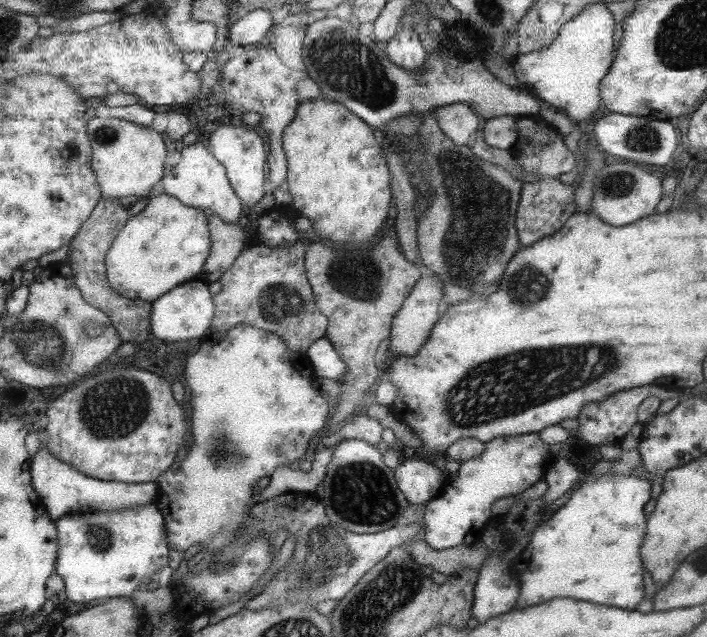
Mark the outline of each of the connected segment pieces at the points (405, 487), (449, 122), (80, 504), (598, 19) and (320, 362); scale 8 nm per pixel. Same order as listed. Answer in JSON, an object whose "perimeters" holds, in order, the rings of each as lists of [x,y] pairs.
{"perimeters":[[[[409,455],[399,462],[395,477],[400,491],[411,504],[426,504],[437,497],[446,480],[442,470]]],[[[453,103],[435,109],[441,133],[455,146],[467,146],[470,134],[479,129],[479,118],[465,103]]],[[[43,446],[39,448],[32,458],[32,485],[37,496],[40,497],[41,501],[44,501],[44,508],[53,520],[57,520],[62,516],[72,513],[94,513],[97,511],[119,510],[142,504],[154,504],[157,496],[160,494],[159,485],[155,482],[135,484],[120,483],[117,481],[102,481],[97,480],[96,478],[95,480],[91,480],[91,477],[85,476],[84,473],[74,469],[72,465],[59,460],[52,452],[43,448]]],[[[606,3],[588,4],[575,18],[560,27],[557,36],[541,50],[517,54],[511,61],[513,72],[523,87],[543,102],[581,120],[599,106],[600,84],[613,58],[613,16]]],[[[320,336],[305,352],[312,371],[317,378],[339,380],[345,374],[347,365],[340,359],[339,353],[332,347],[332,343],[324,336]]]]}

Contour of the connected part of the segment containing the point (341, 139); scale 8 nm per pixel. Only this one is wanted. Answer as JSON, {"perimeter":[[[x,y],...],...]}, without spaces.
{"perimeter":[[[322,96],[300,103],[296,108],[296,117],[285,128],[283,150],[287,157],[286,181],[287,191],[292,196],[292,210],[311,220],[311,228],[322,242],[325,238],[333,242],[363,242],[377,232],[375,228],[383,226],[391,200],[387,162],[357,162],[357,154],[363,150],[379,150],[369,128],[344,105]]]}

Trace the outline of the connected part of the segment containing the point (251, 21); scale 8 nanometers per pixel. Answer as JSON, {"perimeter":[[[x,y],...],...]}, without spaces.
{"perimeter":[[[263,8],[243,12],[243,16],[228,29],[228,44],[255,45],[264,42],[271,17]]]}

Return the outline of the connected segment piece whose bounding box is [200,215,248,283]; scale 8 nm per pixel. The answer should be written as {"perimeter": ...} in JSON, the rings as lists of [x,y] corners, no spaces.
{"perimeter":[[[209,215],[208,219],[211,255],[205,260],[200,278],[211,283],[218,280],[248,244],[246,233],[237,222],[226,223],[215,215]]]}

